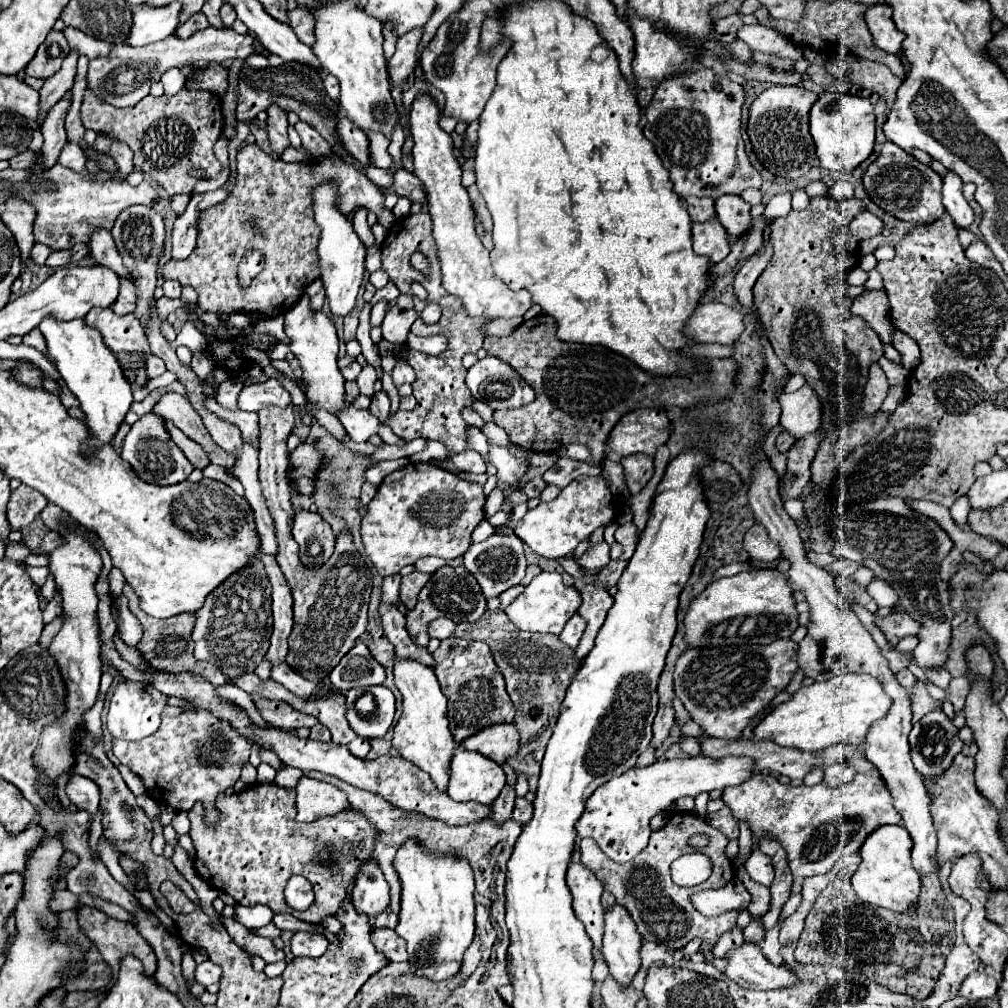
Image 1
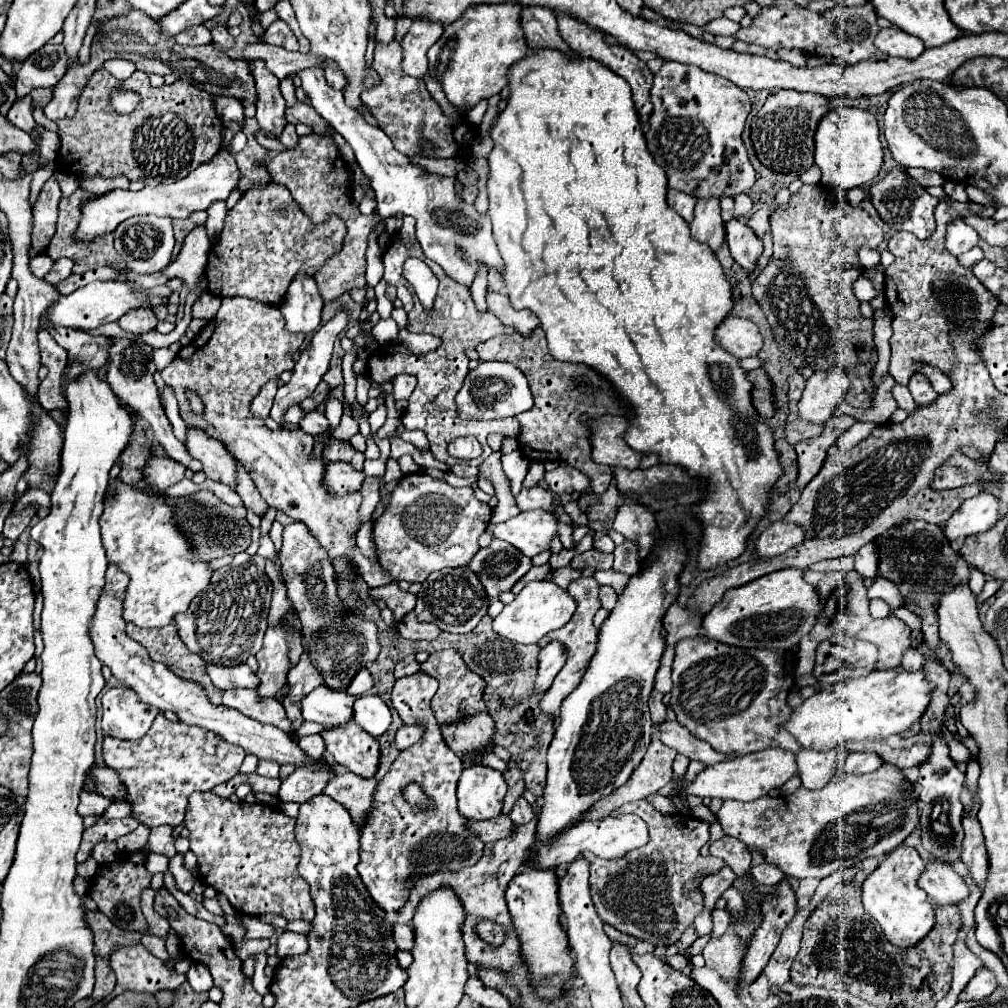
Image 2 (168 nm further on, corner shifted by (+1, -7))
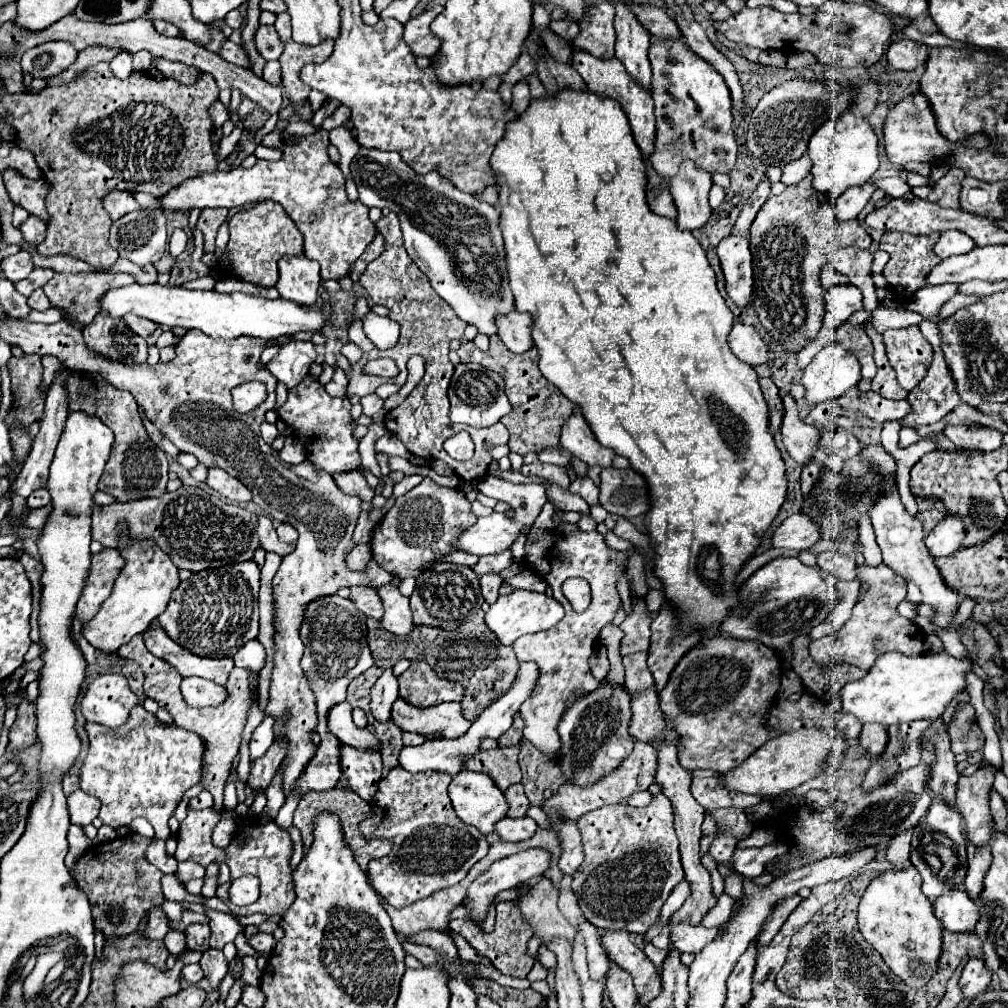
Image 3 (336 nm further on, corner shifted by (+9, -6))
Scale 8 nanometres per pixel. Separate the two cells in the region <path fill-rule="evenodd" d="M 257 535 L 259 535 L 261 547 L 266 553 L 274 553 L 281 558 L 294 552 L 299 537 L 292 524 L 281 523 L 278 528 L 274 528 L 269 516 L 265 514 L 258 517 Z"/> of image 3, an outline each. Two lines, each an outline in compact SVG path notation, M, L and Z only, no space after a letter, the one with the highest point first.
M265 514L258 517L257 535L259 535L261 547L264 548L266 553L274 553L284 558L295 550L295 544L289 544L279 540L272 521Z
M281 523L280 526L275 529L281 542L296 545L299 535L296 528L294 528L292 524Z

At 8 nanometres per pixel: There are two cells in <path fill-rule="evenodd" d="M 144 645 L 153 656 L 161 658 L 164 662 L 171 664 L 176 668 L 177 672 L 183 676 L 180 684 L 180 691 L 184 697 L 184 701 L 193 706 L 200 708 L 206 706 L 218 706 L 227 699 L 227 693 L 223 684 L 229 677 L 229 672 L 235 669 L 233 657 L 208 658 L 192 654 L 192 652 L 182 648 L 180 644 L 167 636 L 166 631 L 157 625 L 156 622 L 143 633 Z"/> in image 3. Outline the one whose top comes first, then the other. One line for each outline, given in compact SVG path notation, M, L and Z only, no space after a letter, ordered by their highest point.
M156 622L151 623L151 626L145 630L143 638L145 648L153 656L161 658L164 662L171 664L183 677L200 677L223 685L228 680L229 672L235 669L233 657L208 658L192 654L192 652L182 648L180 644L177 644L176 641L167 636L166 631L160 625L157 625Z
M183 677L180 691L184 701L193 708L218 706L227 699L223 685L200 677Z

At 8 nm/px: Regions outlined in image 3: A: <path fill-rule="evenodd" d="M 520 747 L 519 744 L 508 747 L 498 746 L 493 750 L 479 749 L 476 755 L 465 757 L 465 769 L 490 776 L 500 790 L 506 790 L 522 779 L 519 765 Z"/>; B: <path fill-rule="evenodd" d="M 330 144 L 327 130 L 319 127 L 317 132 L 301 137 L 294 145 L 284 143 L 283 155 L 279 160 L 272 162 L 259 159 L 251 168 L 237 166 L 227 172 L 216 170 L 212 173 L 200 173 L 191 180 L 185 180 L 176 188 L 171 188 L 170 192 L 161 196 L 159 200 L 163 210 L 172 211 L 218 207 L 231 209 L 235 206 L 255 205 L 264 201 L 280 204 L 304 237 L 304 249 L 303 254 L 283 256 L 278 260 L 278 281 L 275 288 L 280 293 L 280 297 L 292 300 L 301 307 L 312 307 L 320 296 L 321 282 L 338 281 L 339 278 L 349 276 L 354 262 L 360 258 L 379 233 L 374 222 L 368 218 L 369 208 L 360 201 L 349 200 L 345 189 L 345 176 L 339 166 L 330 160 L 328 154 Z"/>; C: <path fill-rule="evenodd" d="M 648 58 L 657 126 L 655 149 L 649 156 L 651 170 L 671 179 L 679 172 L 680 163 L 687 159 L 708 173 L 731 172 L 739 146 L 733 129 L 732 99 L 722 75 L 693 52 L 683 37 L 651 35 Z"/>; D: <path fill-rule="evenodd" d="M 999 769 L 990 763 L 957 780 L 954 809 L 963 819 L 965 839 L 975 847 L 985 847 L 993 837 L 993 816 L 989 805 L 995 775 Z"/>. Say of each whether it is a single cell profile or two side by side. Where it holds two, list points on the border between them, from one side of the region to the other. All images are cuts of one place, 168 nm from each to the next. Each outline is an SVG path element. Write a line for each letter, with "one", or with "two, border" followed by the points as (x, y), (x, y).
A: one
B: two, border (303, 254), (316, 262), (319, 266), (320, 277), (323, 280)
C: one
D: one

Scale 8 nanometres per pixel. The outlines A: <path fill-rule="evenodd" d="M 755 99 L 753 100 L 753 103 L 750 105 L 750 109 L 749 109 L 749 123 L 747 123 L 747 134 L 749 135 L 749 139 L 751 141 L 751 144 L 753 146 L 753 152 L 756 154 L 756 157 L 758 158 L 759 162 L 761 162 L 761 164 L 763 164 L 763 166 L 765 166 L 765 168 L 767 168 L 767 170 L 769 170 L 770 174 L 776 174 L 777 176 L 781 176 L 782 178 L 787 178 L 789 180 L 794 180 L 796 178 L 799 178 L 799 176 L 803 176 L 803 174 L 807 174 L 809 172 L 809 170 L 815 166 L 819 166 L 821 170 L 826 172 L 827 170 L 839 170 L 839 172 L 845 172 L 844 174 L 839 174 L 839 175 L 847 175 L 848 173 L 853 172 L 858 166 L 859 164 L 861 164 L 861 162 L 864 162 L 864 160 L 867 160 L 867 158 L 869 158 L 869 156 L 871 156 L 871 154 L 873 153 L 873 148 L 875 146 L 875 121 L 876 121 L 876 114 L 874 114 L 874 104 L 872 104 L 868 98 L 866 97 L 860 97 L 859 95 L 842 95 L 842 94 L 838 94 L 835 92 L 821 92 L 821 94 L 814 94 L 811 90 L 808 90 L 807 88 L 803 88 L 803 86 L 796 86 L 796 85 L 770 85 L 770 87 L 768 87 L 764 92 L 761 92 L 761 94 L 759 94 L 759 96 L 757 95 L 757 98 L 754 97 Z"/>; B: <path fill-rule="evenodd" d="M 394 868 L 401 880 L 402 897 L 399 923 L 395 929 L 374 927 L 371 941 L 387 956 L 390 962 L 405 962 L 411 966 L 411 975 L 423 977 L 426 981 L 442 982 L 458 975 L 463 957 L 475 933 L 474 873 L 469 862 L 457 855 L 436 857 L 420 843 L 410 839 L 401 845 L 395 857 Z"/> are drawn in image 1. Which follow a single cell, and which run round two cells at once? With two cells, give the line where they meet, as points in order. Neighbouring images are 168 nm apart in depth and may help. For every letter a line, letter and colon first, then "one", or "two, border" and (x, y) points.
A: two, border (818, 94), (809, 110), (808, 120), (809, 133), (815, 146), (817, 165)
B: two, border (395, 929), (394, 931), (405, 943), (408, 959)

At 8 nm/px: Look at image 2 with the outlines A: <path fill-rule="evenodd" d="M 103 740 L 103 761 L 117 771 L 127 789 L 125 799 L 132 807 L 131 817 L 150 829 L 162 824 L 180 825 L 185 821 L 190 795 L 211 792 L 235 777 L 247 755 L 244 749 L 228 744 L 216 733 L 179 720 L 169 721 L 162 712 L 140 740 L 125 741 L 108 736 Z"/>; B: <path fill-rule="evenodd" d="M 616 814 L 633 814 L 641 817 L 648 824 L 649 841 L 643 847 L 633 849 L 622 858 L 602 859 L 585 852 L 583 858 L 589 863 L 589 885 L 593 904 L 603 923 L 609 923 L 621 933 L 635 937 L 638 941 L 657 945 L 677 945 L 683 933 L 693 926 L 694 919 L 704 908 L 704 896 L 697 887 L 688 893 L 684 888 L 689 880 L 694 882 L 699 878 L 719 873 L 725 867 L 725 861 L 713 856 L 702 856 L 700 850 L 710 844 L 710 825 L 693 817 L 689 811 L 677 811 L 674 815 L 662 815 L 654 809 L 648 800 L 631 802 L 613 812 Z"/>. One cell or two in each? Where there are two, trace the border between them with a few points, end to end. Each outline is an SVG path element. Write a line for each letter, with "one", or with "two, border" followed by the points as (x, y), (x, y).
A: one
B: one

